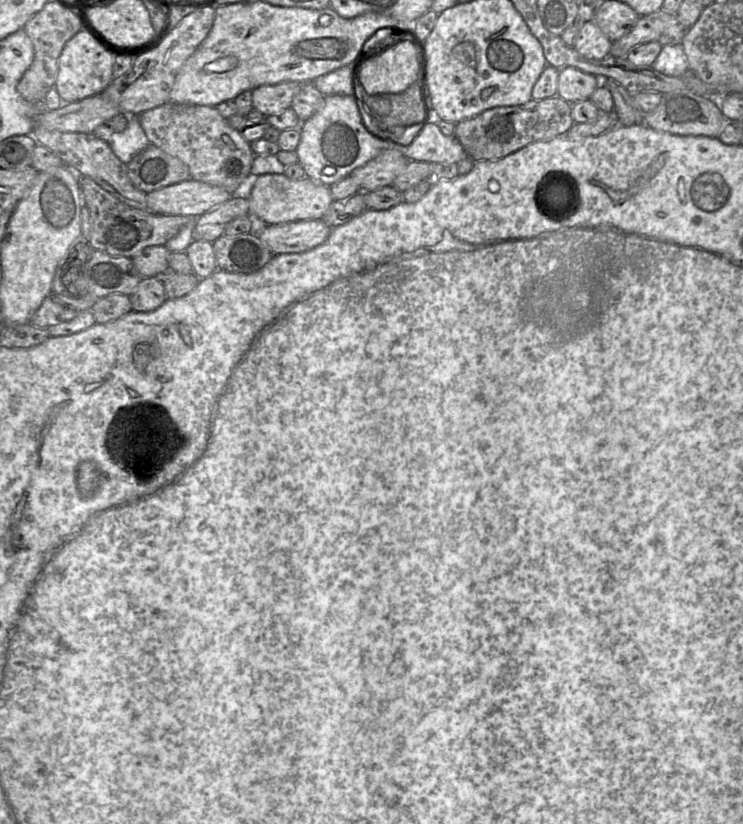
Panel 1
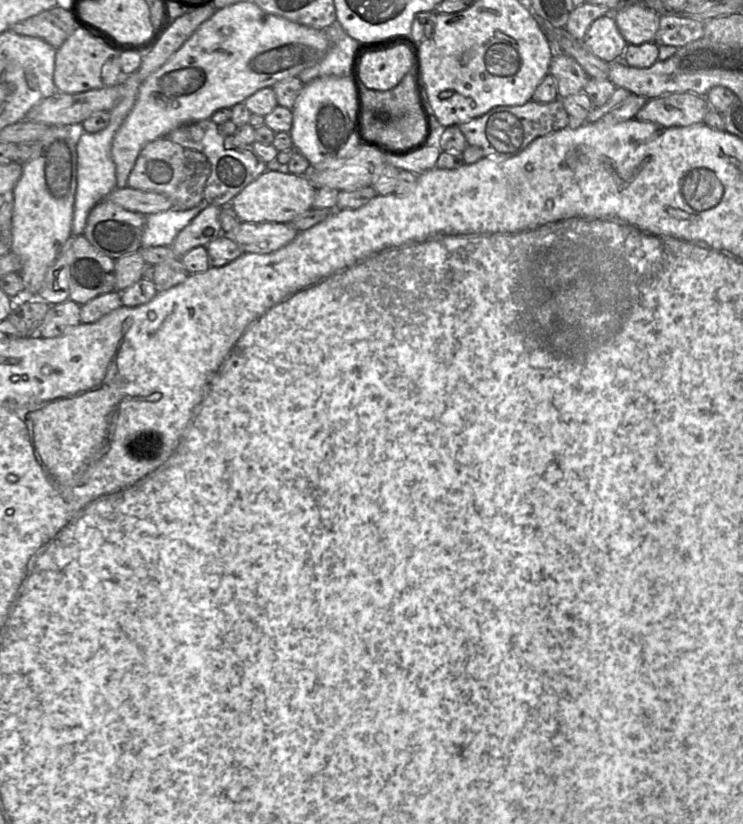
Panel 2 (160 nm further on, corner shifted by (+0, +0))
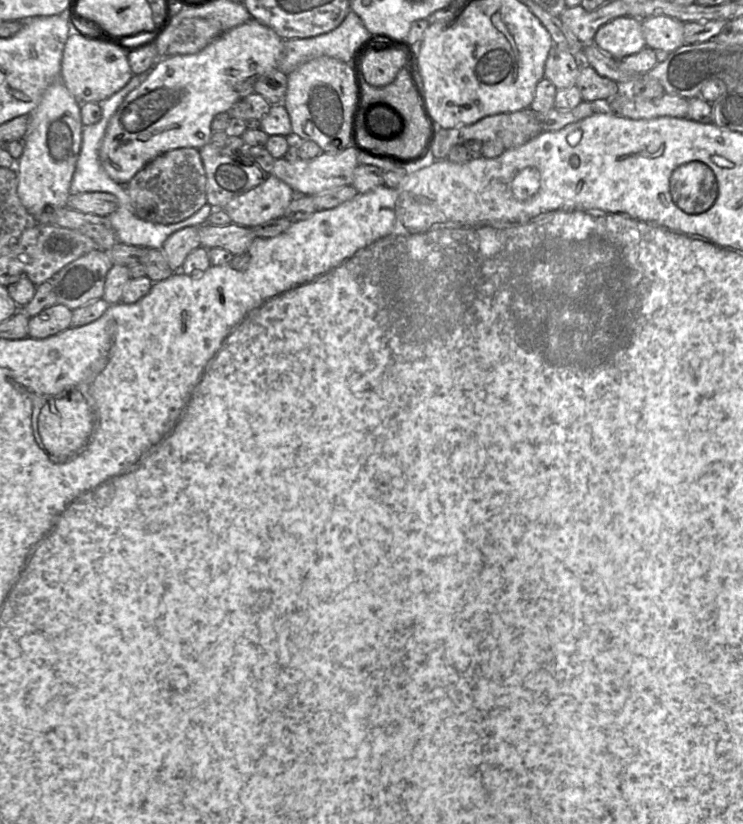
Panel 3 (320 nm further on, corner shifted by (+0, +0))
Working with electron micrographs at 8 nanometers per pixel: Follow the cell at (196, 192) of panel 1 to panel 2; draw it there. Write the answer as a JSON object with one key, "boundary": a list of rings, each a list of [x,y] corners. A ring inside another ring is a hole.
{"boundary":[[[129,187],[117,188],[106,198],[126,210],[146,216],[172,209],[172,203],[166,196]]]}

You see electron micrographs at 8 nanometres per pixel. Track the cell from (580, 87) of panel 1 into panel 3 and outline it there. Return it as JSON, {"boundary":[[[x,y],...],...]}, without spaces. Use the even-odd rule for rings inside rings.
{"boundary":[[[553,45],[545,63],[544,78],[551,81],[557,89],[569,88],[576,85],[580,69],[581,64],[570,52]]]}

